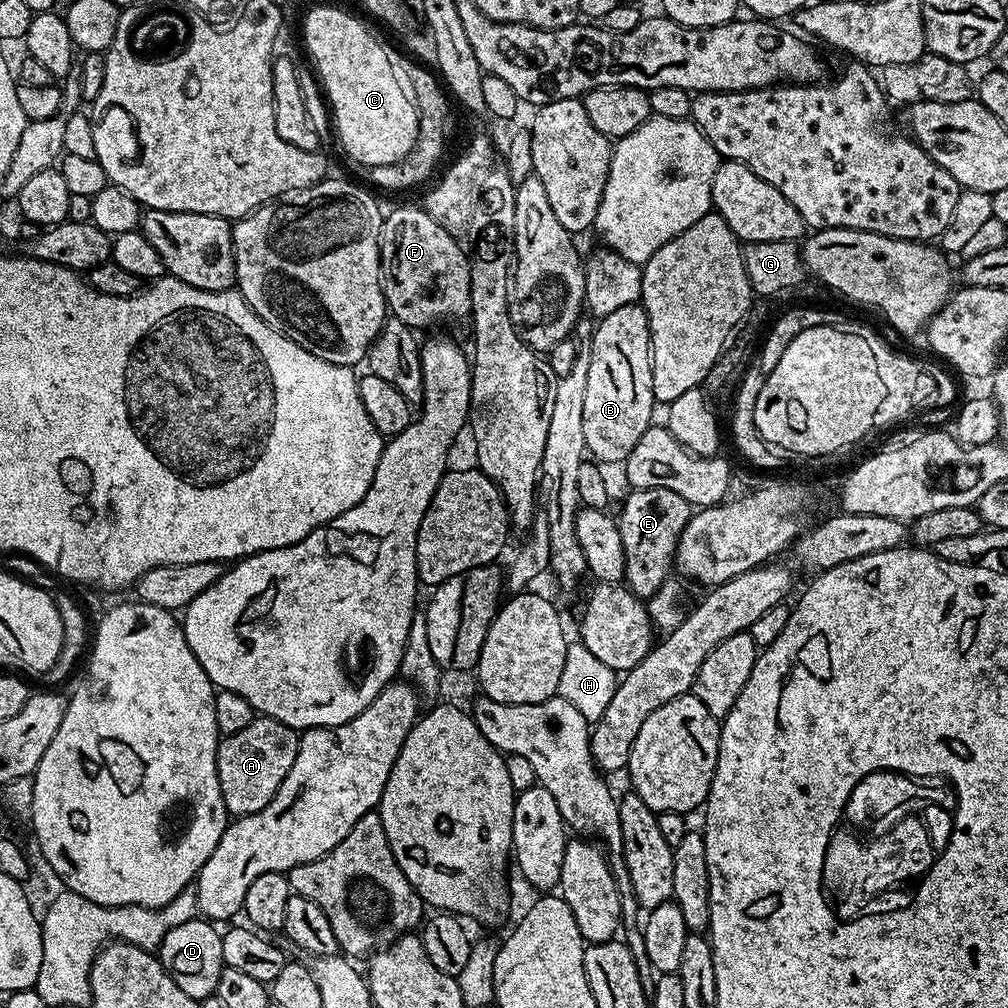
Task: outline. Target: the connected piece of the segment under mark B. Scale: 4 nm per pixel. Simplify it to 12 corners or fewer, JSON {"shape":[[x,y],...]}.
{"shape":[[643,304],[599,317],[584,446],[619,465],[653,423]]}

